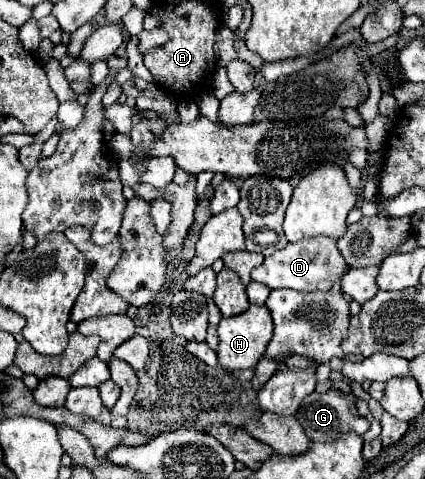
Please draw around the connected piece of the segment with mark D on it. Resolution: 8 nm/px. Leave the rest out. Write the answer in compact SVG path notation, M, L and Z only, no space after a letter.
M329 237L303 239L301 243L289 243L281 251L265 257L265 261L251 273L251 279L267 285L269 289L295 289L301 293L329 291L333 283L345 273L345 259L337 249L337 241Z

